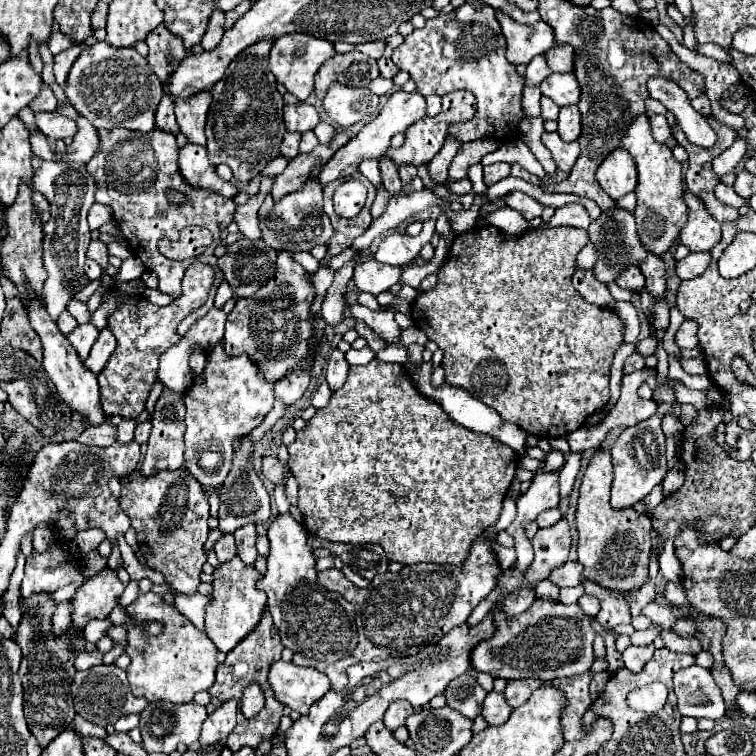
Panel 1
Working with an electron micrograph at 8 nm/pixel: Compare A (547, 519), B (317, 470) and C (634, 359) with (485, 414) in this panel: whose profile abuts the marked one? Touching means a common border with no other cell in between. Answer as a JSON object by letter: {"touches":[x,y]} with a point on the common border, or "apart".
{"A":"apart","B":{"touches":[459,422]},"C":"apart"}

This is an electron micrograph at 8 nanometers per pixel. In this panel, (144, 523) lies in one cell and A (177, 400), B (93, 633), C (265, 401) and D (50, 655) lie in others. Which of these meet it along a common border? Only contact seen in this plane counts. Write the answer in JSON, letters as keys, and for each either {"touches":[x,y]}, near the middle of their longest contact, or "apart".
{"A":{"touches":[158,470]},"B":"apart","C":{"touches":[197,480]},"D":"apart"}

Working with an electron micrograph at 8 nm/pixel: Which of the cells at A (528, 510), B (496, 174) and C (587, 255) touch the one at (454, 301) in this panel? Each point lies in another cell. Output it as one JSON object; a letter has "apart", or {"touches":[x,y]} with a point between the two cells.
{"A":"apart","B":"apart","C":{"touches":[577,254]}}

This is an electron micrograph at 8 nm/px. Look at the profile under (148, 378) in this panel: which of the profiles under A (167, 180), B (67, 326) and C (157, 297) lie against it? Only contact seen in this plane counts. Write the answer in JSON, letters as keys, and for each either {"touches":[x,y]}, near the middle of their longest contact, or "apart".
{"A":{"touches":[182,281]},"B":"apart","C":{"touches":[155,303]}}

